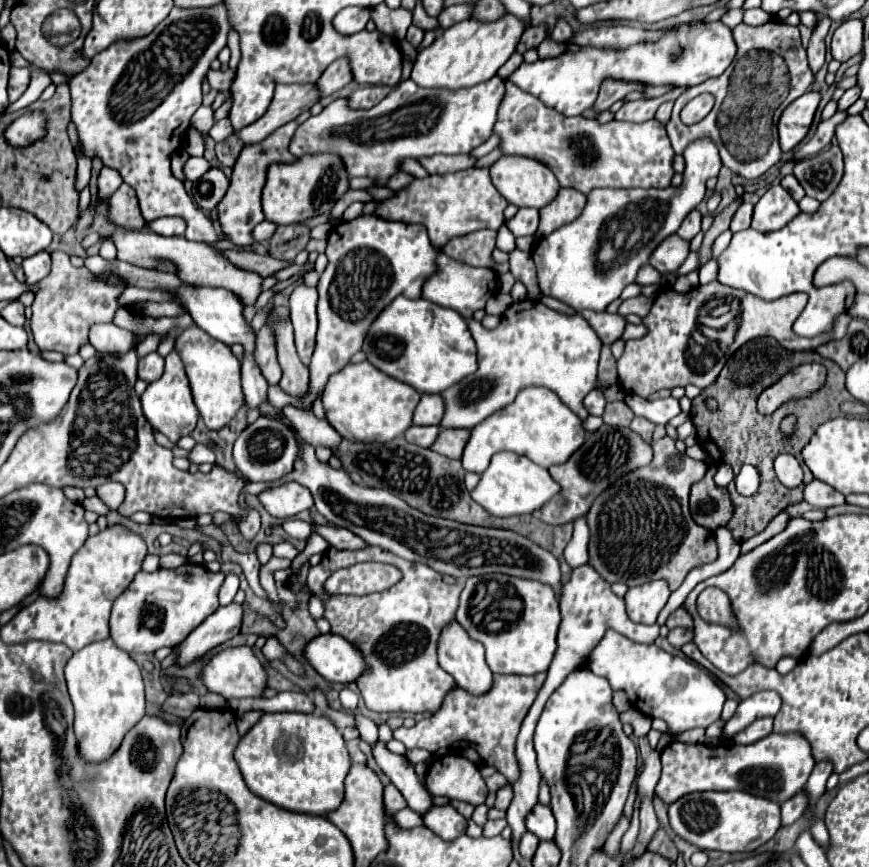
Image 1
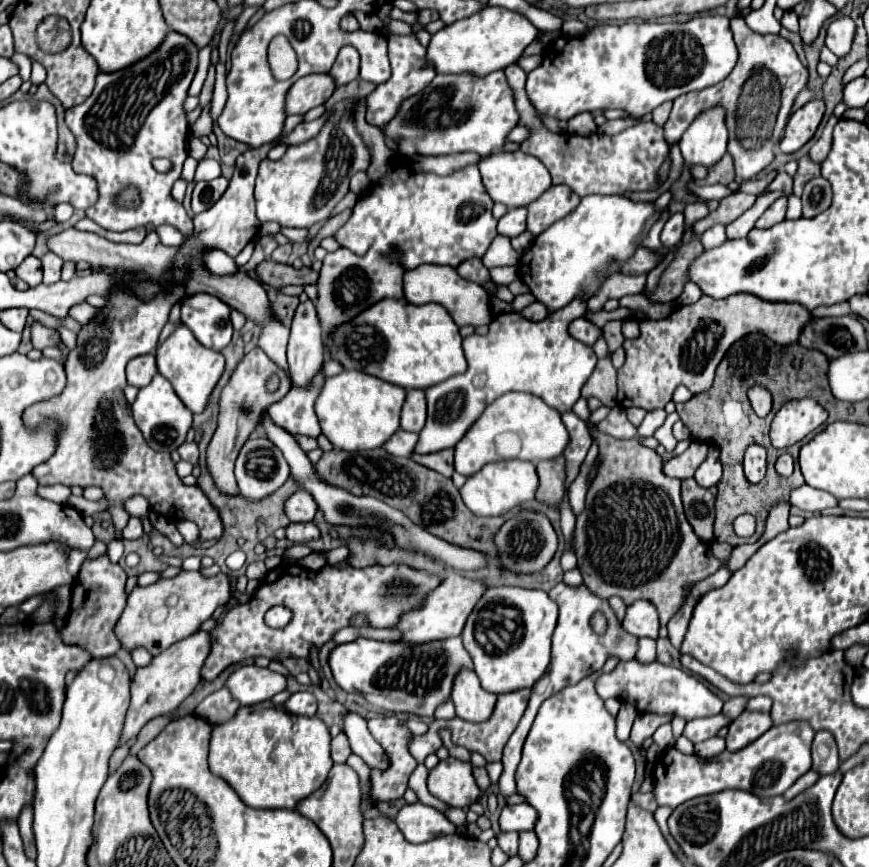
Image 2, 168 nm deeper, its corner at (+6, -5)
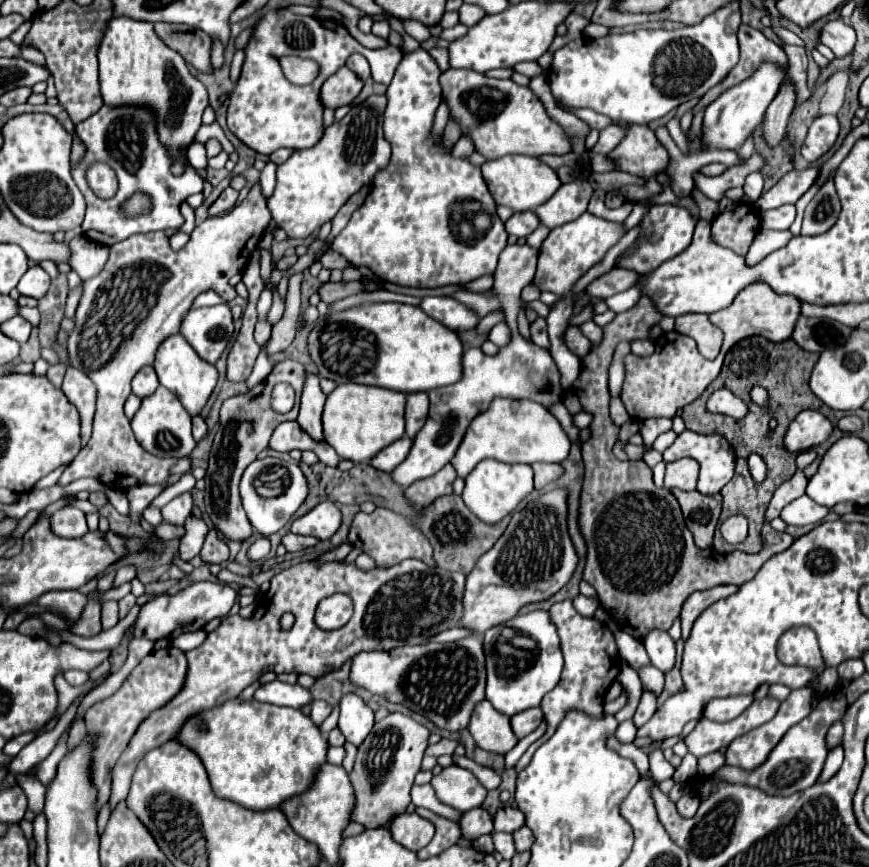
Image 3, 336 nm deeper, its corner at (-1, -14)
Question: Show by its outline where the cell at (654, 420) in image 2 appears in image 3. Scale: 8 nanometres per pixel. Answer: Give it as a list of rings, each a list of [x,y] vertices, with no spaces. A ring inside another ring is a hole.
[[[649,418],[649,420],[641,422],[641,426],[639,426],[639,434],[643,436],[645,446],[651,446],[655,442],[655,438],[667,430],[671,430],[669,418]]]

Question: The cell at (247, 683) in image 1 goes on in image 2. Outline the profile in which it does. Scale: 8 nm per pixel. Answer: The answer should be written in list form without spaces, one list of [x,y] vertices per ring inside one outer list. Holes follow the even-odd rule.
[[[242,665],[230,673],[224,683],[230,695],[242,705],[256,705],[272,699],[276,693],[286,689],[286,677],[270,669],[258,669],[256,665]]]

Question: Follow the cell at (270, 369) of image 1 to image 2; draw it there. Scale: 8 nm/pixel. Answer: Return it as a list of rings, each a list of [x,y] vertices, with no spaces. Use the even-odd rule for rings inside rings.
[[[252,349],[250,353],[244,355],[244,359],[238,363],[230,383],[224,387],[222,395],[220,395],[220,417],[218,417],[218,429],[208,445],[208,455],[206,455],[206,461],[208,461],[208,469],[210,469],[210,475],[214,477],[216,485],[220,491],[228,493],[228,495],[234,495],[238,493],[238,485],[236,485],[236,479],[234,479],[234,461],[238,457],[238,451],[240,447],[244,445],[244,441],[250,437],[250,433],[254,431],[254,427],[258,425],[260,421],[260,415],[264,409],[268,409],[274,401],[280,401],[286,391],[290,389],[290,381],[286,379],[284,371],[280,371],[268,357],[262,349]],[[272,375],[278,375],[280,379],[280,385],[276,391],[268,391],[268,379]]]

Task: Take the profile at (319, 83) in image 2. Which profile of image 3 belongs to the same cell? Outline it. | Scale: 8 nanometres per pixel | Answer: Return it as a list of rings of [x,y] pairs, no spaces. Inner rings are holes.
[[[341,66],[321,88],[321,102],[327,108],[339,108],[351,104],[363,88],[363,80],[351,72],[347,66]]]

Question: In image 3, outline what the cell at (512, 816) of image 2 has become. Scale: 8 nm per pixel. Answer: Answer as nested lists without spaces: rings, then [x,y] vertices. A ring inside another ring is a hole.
[[[505,806],[495,812],[493,824],[495,824],[495,832],[515,832],[525,824],[525,816],[519,808]]]

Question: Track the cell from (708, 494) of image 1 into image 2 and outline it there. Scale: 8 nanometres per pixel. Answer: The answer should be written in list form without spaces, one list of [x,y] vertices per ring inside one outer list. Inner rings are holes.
[[[686,479],[682,481],[682,501],[684,501],[684,511],[686,519],[696,531],[696,535],[710,543],[714,541],[714,499],[716,491],[714,489],[704,489],[696,483],[696,479]]]

